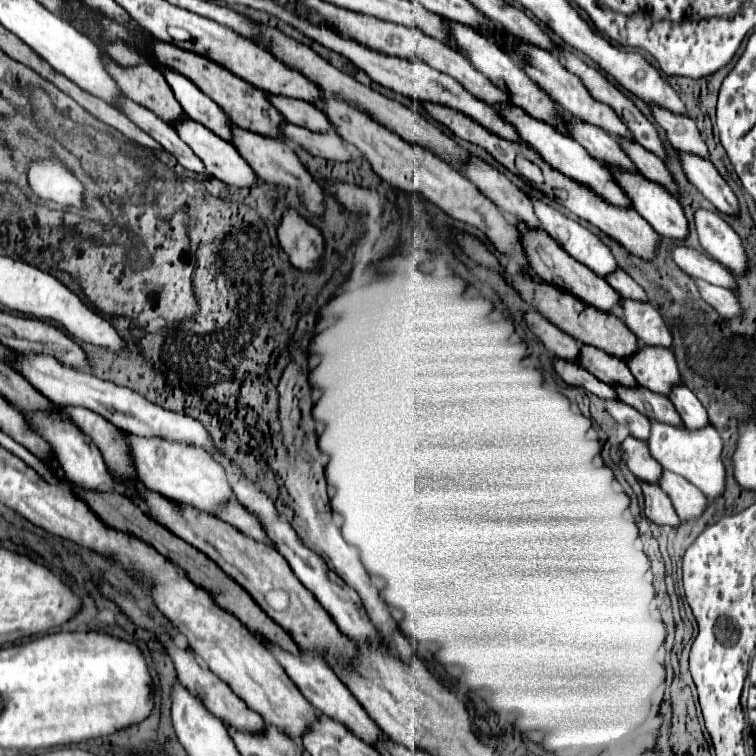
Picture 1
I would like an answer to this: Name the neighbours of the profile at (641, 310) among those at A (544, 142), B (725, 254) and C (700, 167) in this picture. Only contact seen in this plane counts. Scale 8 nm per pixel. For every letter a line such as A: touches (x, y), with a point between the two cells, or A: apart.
A: apart
B: apart
C: apart

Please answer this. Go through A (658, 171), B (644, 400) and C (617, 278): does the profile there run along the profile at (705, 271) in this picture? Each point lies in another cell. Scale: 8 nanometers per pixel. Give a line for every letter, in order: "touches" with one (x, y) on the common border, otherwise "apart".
A: apart
B: apart
C: apart

